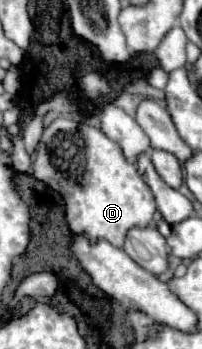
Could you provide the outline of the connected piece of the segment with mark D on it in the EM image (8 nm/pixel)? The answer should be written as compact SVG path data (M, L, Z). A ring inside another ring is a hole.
M57 118L43 130L33 162L33 176L63 196L69 230L85 234L89 242L107 240L121 248L127 230L151 226L157 210L151 190L147 190L137 166L123 158L121 148L99 128L75 120Z

